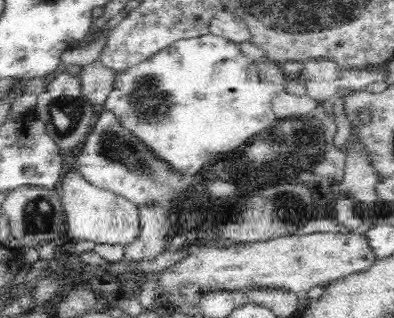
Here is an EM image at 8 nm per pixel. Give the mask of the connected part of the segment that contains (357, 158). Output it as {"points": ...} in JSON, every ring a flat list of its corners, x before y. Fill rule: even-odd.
{"points":[[359,151,346,152,346,165,344,166,344,177,341,182,341,189,344,195,367,204,377,200,377,176,373,176,373,168,367,163,365,155]]}

